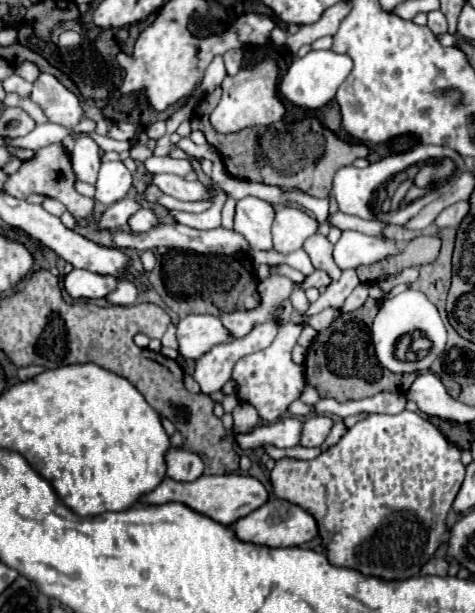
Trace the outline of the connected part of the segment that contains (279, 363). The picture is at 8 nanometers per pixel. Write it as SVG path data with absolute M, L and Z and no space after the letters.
M282 324L278 330L278 336L266 350L240 358L232 370L232 380L236 382L238 398L252 404L256 408L258 416L268 424L276 422L284 412L288 412L288 406L300 398L300 394L306 386L304 366L296 364L292 360L292 348L296 346L300 330L302 330L302 326Z

